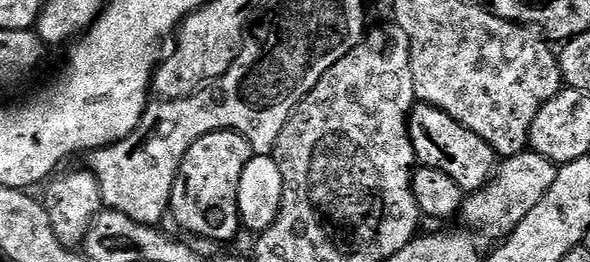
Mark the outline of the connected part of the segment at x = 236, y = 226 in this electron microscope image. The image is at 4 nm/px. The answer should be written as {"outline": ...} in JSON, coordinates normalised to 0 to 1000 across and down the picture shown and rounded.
{"outline":[[[358,504],[308,603],[298,691],[292,714],[290,836],[317,897],[341,897],[375,924],[386,924],[410,885],[407,790],[403,786],[403,710],[410,649],[420,630],[431,584],[414,523],[402,504]]]}

